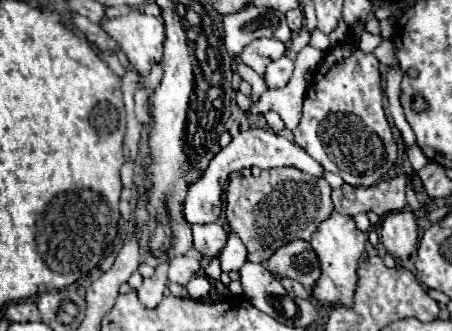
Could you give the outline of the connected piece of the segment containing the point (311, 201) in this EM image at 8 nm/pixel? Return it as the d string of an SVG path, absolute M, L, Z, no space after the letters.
M296 167L268 169L268 171L262 171L258 177L254 177L254 175L236 175L236 177L230 177L230 183L228 183L228 189L226 189L228 227L230 227L232 233L236 233L242 239L242 243L248 249L248 259L252 263L266 263L278 247L282 247L282 245L286 245L294 239L308 241L312 237L316 227L334 209L330 193L332 193L332 187L322 177L306 175L304 171L298 171Z

